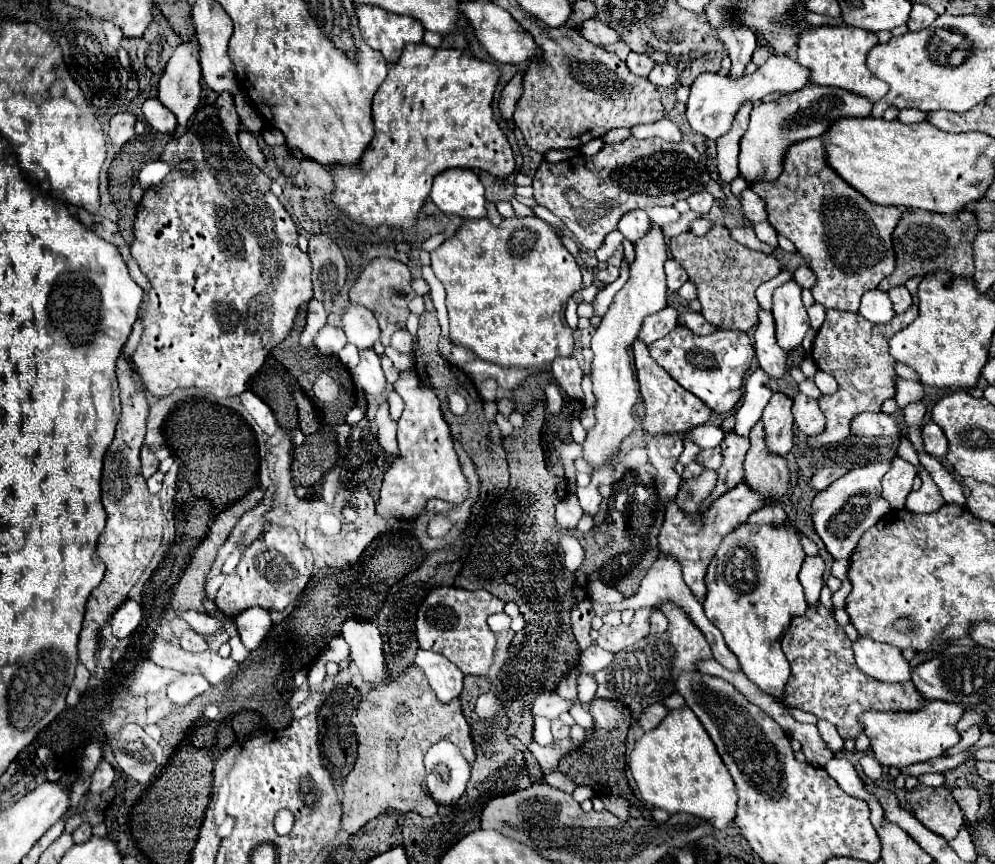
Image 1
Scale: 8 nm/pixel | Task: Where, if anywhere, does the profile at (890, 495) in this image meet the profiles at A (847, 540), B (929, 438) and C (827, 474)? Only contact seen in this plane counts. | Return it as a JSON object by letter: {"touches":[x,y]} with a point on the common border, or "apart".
{"A":{"touches":[880,488]},"B":"apart","C":"apart"}

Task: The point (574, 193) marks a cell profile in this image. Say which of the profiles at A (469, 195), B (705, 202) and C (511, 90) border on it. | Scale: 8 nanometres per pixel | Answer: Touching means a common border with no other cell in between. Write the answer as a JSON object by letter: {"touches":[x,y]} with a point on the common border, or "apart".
{"A":"apart","B":{"touches":[699,191]},"C":"apart"}

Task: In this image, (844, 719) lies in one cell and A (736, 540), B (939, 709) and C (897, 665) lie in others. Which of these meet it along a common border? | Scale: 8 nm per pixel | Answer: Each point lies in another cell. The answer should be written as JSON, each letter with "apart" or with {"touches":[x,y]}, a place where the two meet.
{"A":{"touches":[785,654]},"B":{"touches":[887,710]},"C":{"touches":[869,675]}}

